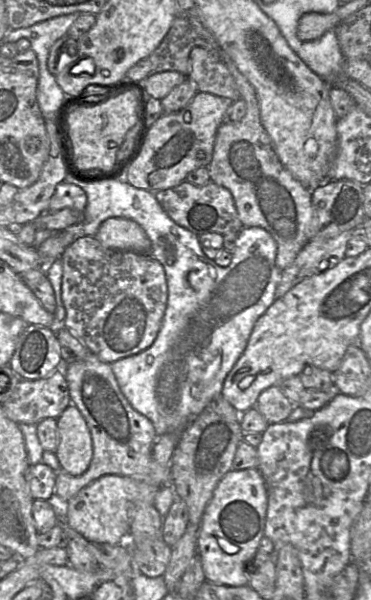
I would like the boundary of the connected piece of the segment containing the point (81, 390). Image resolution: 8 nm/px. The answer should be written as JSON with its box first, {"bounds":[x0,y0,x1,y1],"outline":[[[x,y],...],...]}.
{"bounds":[55,356,171,504],"outline":[[[97,356],[87,361],[63,362],[72,404],[82,413],[93,442],[93,458],[89,469],[81,476],[59,471],[56,479],[55,497],[66,504],[83,488],[105,475],[130,477],[138,481],[164,487],[171,485],[170,466],[161,466],[152,457],[153,444],[157,438],[152,422],[136,411],[122,393],[111,365]]]}

